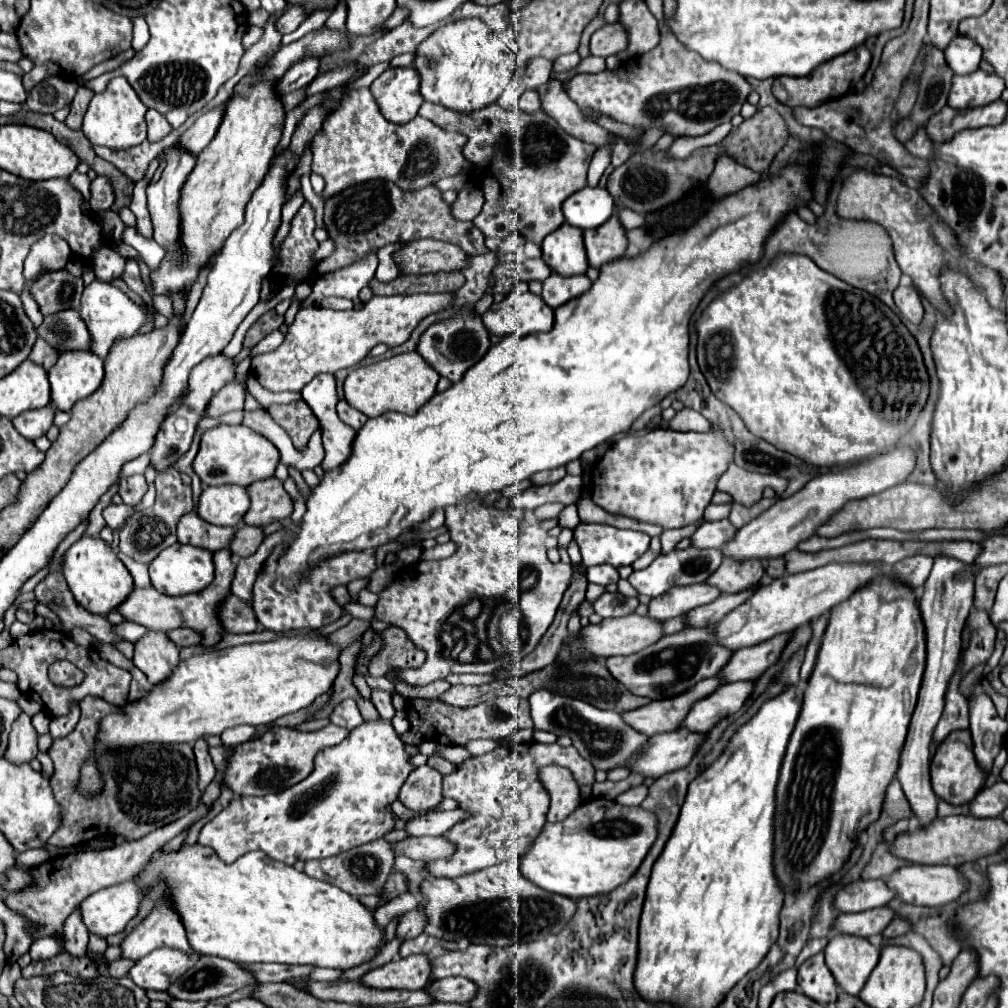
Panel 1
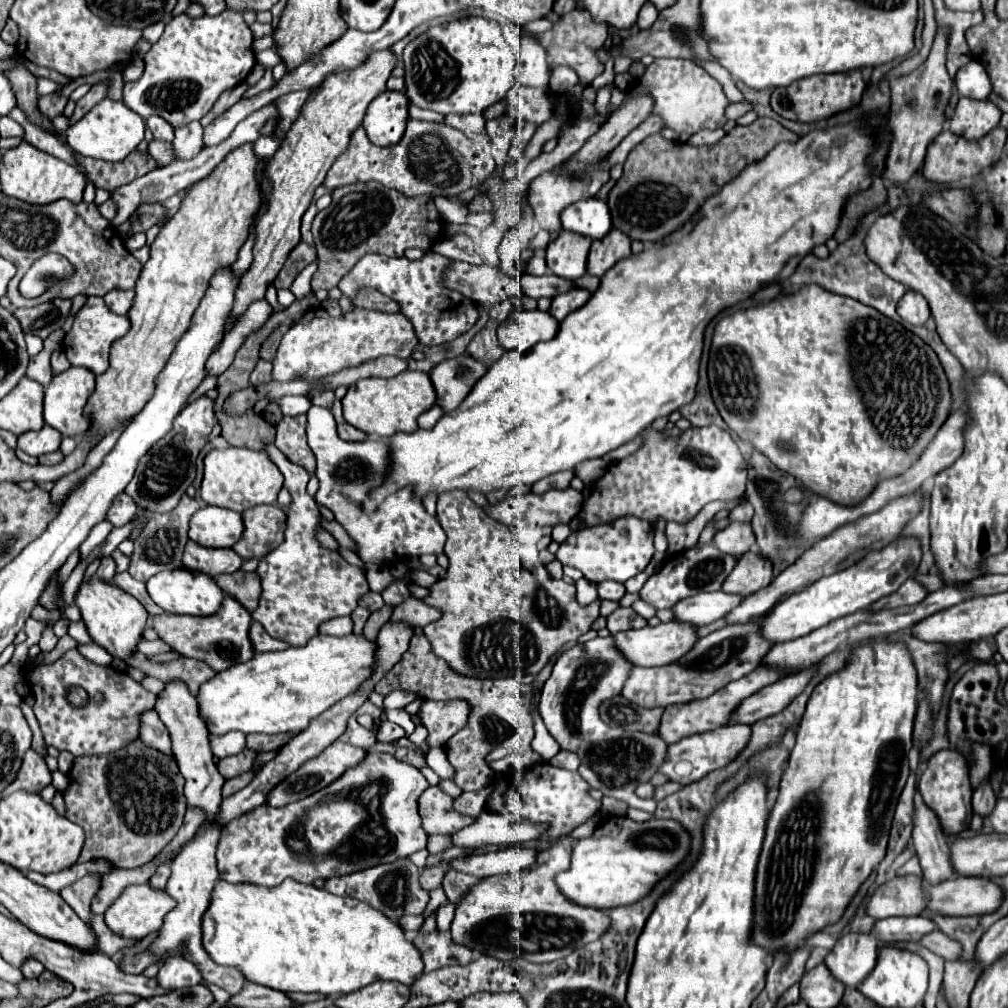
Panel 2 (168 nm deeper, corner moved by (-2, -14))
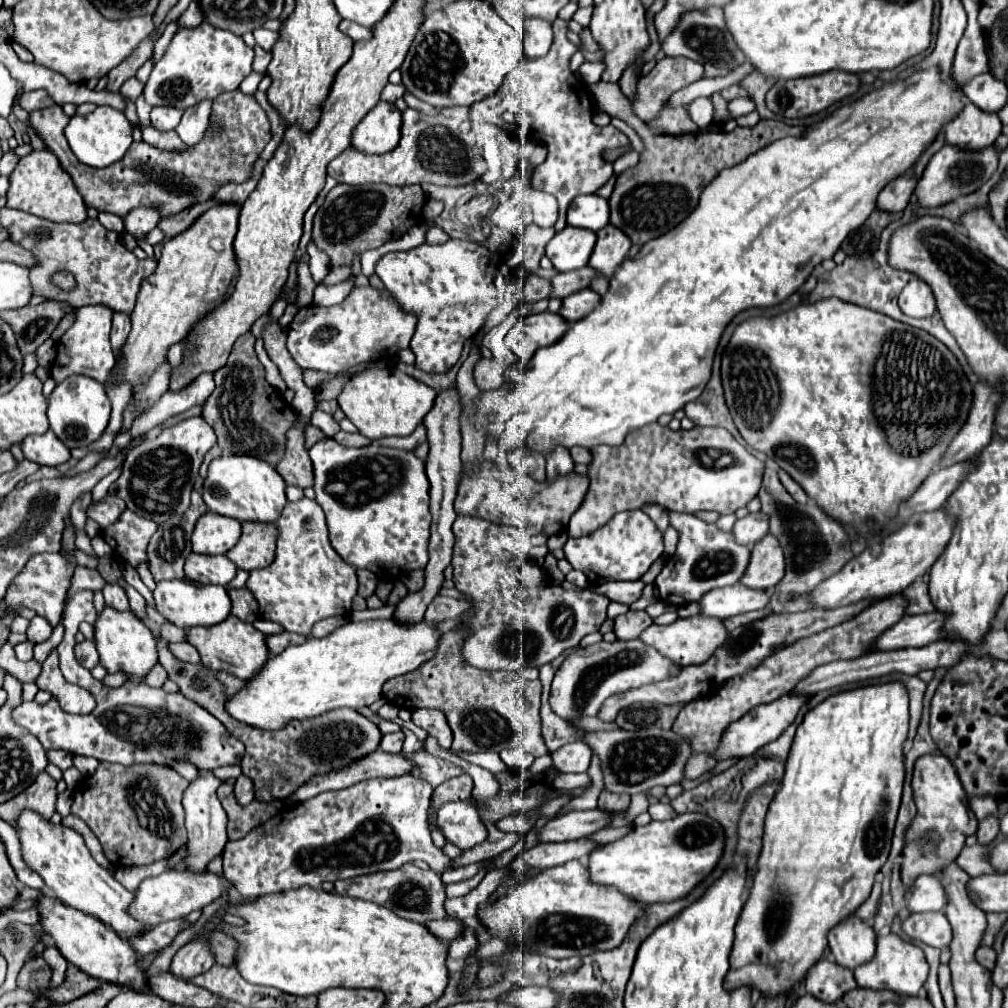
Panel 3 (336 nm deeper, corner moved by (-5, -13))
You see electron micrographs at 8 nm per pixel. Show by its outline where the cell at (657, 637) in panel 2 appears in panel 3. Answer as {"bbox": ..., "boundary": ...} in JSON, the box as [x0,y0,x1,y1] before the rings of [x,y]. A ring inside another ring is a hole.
{"bbox":[641,615,727,665],"boundary":[[[693,615],[685,619],[677,619],[671,625],[651,625],[641,633],[641,641],[647,645],[655,645],[655,649],[661,649],[667,657],[677,661],[679,665],[699,665],[707,661],[727,639],[727,629],[719,617],[707,617],[707,615]]]}

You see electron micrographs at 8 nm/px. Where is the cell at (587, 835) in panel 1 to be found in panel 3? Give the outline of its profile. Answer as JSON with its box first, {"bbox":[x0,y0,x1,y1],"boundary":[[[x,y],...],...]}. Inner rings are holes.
{"bbox":[589,813,725,905],"boundary":[[[683,813],[669,821],[651,821],[645,827],[633,827],[631,833],[623,839],[595,849],[589,857],[589,873],[593,881],[599,881],[601,885],[613,885],[621,889],[621,893],[635,897],[645,905],[669,903],[687,897],[707,875],[711,875],[723,855],[723,849],[725,831],[713,817],[707,817],[703,813]]]}

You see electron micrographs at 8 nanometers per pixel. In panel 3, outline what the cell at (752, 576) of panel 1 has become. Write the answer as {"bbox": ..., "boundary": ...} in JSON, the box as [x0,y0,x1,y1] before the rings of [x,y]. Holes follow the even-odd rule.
{"bbox":[741,535,785,589],"boundary":[[[765,535],[753,545],[749,567],[741,579],[745,587],[751,589],[769,589],[775,587],[785,575],[785,557],[783,549],[773,535]]]}

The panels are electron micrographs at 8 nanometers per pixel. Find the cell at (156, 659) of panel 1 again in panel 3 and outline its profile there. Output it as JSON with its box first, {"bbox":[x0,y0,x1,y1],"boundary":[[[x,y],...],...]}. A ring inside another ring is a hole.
{"bbox":[183,771,227,871],"boundary":[[[209,771],[209,773],[199,773],[199,779],[193,781],[185,795],[183,795],[183,807],[185,807],[185,827],[189,833],[189,841],[187,841],[187,851],[189,857],[185,859],[187,867],[191,871],[205,871],[207,863],[219,855],[225,849],[227,843],[227,813],[221,807],[219,799],[217,799],[217,787],[221,785],[221,781]]]}

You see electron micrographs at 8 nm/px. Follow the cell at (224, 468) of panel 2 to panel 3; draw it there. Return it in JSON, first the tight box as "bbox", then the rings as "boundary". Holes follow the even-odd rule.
{"bbox":[201,455,287,523],"boundary":[[[229,455],[213,459],[201,495],[205,497],[205,503],[213,513],[237,521],[257,523],[275,523],[277,517],[281,515],[281,509],[287,503],[285,481],[281,481],[281,475],[275,471],[275,467],[247,455]]]}

